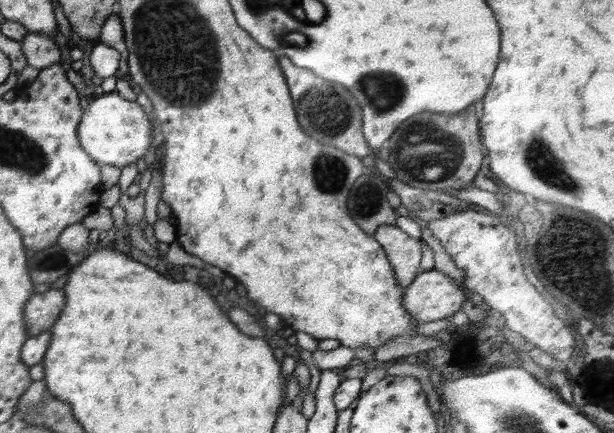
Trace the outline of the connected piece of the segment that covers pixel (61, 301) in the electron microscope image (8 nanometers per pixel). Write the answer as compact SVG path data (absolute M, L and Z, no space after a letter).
M49 289L32 296L32 304L28 304L28 332L32 332L32 337L50 331L66 304L67 293L63 289Z

